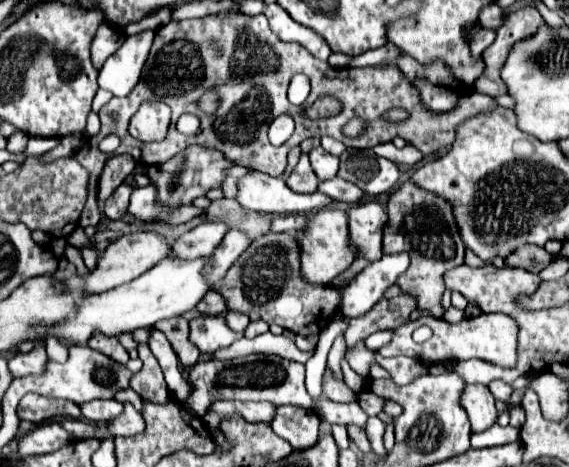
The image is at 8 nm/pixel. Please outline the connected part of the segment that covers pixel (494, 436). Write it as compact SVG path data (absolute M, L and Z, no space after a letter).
M498 423L494 427L490 427L488 431L470 437L472 449L498 447L498 445L506 445L506 443L512 443L512 441L518 441L518 429L514 429L510 425L508 427L500 427Z

